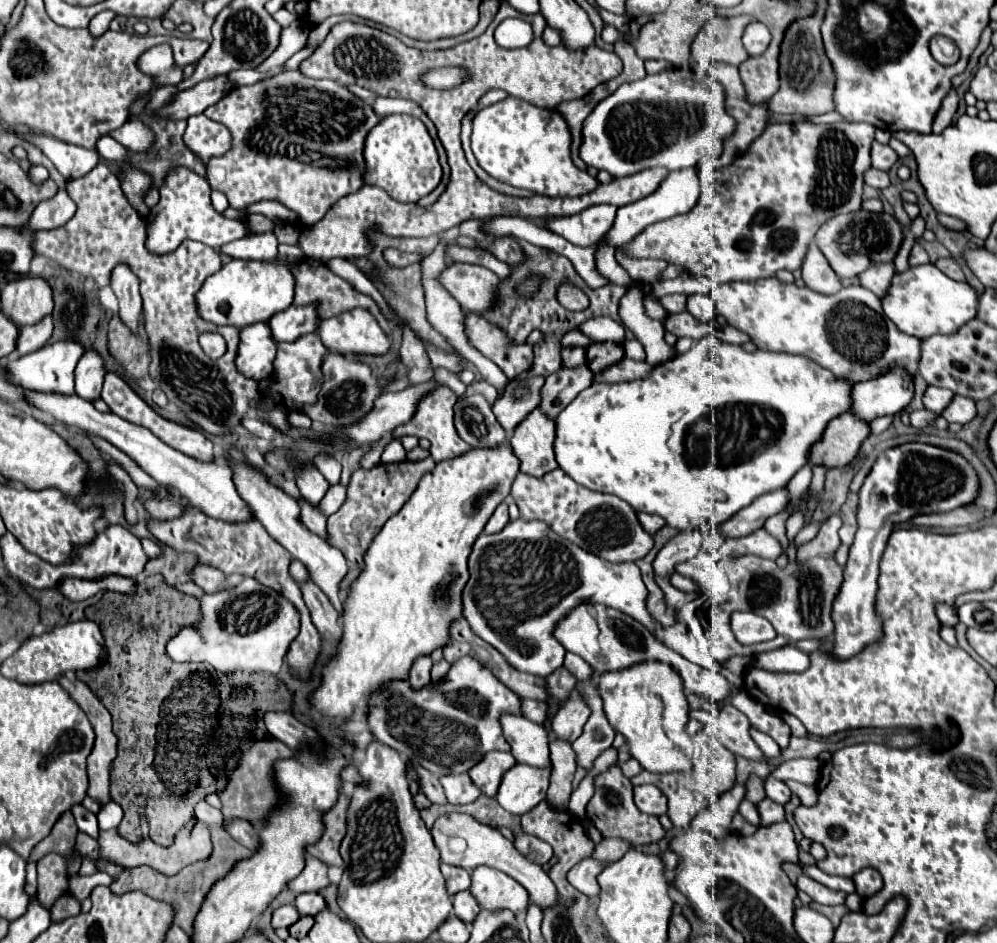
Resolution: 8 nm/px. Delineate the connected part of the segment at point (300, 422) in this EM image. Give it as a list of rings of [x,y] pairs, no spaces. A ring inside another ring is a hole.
[[[292,412],[288,416],[288,421],[290,425],[295,428],[302,427],[303,429],[310,429],[312,426],[311,419],[301,412]]]

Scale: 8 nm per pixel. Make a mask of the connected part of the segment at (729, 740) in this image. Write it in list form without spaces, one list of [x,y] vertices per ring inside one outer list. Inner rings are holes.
[[[723,707],[719,715],[719,741],[727,747],[733,755],[741,755],[745,759],[759,761],[763,757],[761,749],[749,735],[747,717],[735,707]]]

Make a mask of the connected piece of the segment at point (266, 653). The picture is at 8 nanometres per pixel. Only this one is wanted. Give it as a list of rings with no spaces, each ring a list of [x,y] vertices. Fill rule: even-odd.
[[[245,579],[239,585],[231,587],[231,591],[221,591],[215,595],[205,595],[201,599],[201,613],[203,619],[199,623],[199,629],[183,627],[169,643],[167,653],[173,661],[205,661],[211,663],[221,673],[231,673],[235,669],[241,671],[257,671],[263,669],[265,673],[279,673],[283,659],[289,651],[291,641],[295,635],[299,635],[299,611],[295,611],[295,605],[287,601],[279,591],[271,591],[271,587],[263,587],[257,579]]]

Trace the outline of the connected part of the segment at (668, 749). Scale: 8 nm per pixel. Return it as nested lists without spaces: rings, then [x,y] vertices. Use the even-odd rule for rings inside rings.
[[[639,663],[623,671],[603,673],[599,675],[599,693],[603,697],[603,711],[607,715],[609,725],[621,733],[629,745],[629,753],[639,765],[649,773],[689,773],[691,771],[691,755],[693,743],[687,735],[687,721],[689,721],[689,705],[683,695],[683,681],[665,663]]]

